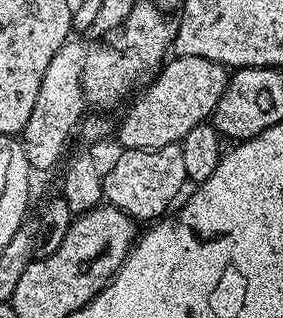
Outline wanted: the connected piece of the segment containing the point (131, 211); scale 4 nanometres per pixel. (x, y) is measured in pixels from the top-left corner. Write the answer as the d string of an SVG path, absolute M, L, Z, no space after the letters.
M180 143L159 146L158 149L126 148L121 154L109 169L104 169L101 178L104 203L123 210L123 214L135 222L156 222L162 219L174 207L173 199L189 180L187 169L183 167Z

